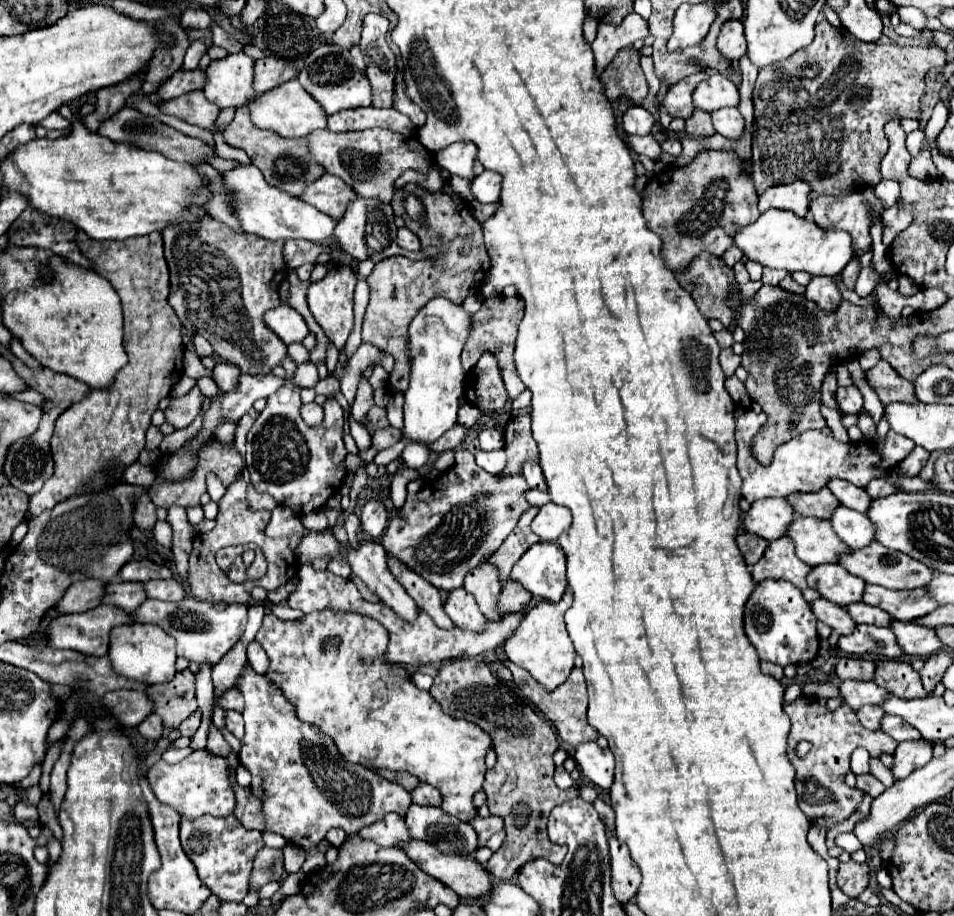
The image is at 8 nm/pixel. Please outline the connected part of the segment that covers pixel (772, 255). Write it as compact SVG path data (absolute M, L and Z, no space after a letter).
M766 210L756 222L736 230L734 246L742 250L746 260L760 262L766 268L780 268L786 272L804 270L812 276L836 276L856 256L850 234L824 232L814 222L798 218L790 210Z

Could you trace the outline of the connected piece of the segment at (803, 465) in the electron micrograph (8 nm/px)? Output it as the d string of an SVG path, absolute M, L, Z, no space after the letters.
M738 408L736 414L736 444L738 444L738 472L742 476L742 498L750 504L760 498L770 496L788 496L792 492L816 492L826 486L828 478L842 478L852 482L858 488L864 488L872 478L892 470L898 466L900 460L908 456L908 452L914 448L914 442L900 434L888 432L884 450L876 450L872 442L852 442L852 444L840 444L832 438L830 428L820 430L806 430L792 440L780 444L774 450L772 462L768 466L760 464L752 452L752 440L766 424L766 414L756 414L750 408Z

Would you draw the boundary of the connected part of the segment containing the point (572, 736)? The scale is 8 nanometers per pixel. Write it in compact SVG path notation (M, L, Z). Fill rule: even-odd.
M496 654L498 662L506 668L510 668L512 676L514 676L514 684L516 688L520 690L520 694L530 700L540 712L544 712L544 716L552 722L552 726L556 728L560 740L568 742L568 744L582 744L582 742L588 742L588 740L594 740L596 738L596 730L586 722L586 710L588 710L588 692L586 692L586 682L584 682L584 674L582 674L582 668L574 668L570 678L558 686L556 690L548 692L546 688L542 688L542 684L538 684L526 670L522 670L520 666L516 666L514 662L510 662L504 654Z

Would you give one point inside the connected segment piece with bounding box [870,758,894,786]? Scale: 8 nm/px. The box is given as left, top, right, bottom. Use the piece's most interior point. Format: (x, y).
(880, 771)

